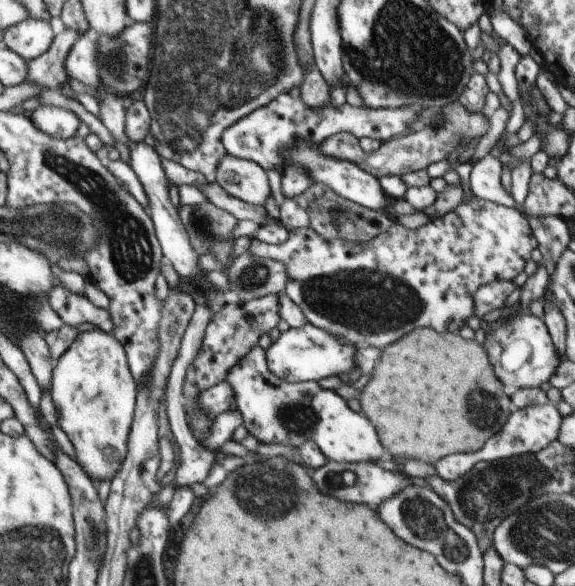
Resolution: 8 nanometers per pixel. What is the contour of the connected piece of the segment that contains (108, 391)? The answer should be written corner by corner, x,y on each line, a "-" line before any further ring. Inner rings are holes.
97,328
80,332
66,353
57,359
49,392
55,405
59,427
75,447
78,463
97,485
103,479
113,478
125,461
126,441
129,441
128,431
131,431
130,425
133,425
132,415
136,415
134,413
134,405
137,405
136,389
138,385
129,368
125,346
113,333
106,330

